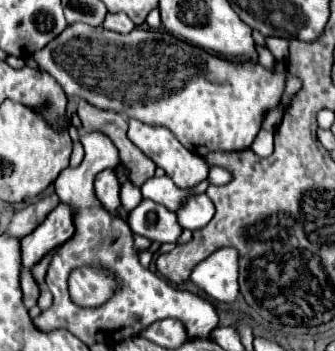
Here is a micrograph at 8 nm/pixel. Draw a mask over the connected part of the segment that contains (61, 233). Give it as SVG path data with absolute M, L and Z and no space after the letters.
M59 205L53 209L47 219L29 235L21 239L21 265L23 269L31 269L37 265L47 253L59 249L65 241L71 239L75 227L71 219L71 209L67 205Z

